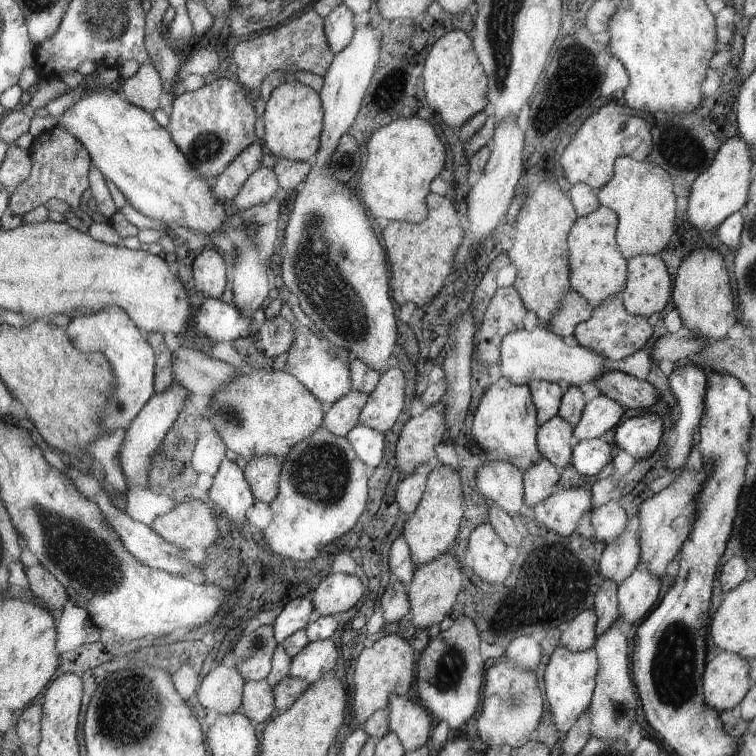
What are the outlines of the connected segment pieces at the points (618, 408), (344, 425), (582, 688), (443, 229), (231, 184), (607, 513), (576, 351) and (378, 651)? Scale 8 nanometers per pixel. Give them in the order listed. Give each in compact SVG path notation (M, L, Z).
M597 396L591 402L585 404L581 420L575 424L573 432L575 432L575 440L583 442L583 440L595 440L601 434L605 434L611 428L619 426L623 414L623 406L613 402L607 396Z
M353 390L349 396L341 398L335 406L327 408L323 426L329 428L329 432L337 434L339 438L347 438L349 432L361 424L361 412L367 406L367 402L369 394Z
M557 646L557 650L553 652L545 670L545 696L547 696L547 702L551 704L551 710L561 734L569 734L573 724L593 702L597 672L599 672L599 662L597 662L597 652L593 648L585 652L571 652L569 648Z
M429 194L427 204L431 208L431 214L423 224L389 222L383 228L383 240L393 272L391 274L393 298L399 306L407 302L413 302L415 306L427 306L437 294L445 292L445 284L457 266L457 254L465 244L467 228L461 226L457 204L439 194Z
M255 142L251 148L241 152L241 156L237 156L237 160L217 180L209 182L213 188L215 200L219 204L235 200L237 194L241 194L241 190L249 182L249 178L259 168L263 168L263 156L265 154L267 154L267 150L261 142Z
M609 502L591 512L591 526L593 526L593 540L611 544L625 528L629 528L627 514L619 506L619 502Z
M537 328L533 332L529 330L519 330L513 334L507 334L503 338L503 356L501 356L501 376L511 380L517 386L529 386L531 382L569 382L573 386L579 386L583 382L591 382L599 378L605 368L603 368L603 356L583 348L583 346L569 346L563 336L551 332L549 328Z
M385 636L373 648L365 648L355 664L355 686L353 686L353 708L357 728L363 728L365 722L379 710L391 706L391 696L407 696L415 684L415 650L401 636Z

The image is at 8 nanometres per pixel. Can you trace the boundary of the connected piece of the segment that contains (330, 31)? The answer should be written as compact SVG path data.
M343 2L339 8L335 8L327 18L327 36L331 48L339 54L343 52L355 38L355 12Z

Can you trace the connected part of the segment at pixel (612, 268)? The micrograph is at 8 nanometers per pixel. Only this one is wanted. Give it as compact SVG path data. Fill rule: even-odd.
M575 184L569 190L573 198L577 222L569 236L569 258L571 258L571 282L573 292L579 292L591 308L597 308L609 296L617 296L625 290L625 258L617 248L617 214L611 208L601 208L597 194L587 184Z

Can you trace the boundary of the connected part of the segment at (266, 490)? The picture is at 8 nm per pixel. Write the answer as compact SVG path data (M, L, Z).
M255 456L245 468L245 476L253 486L259 502L273 504L281 490L281 474L285 466L277 456Z

